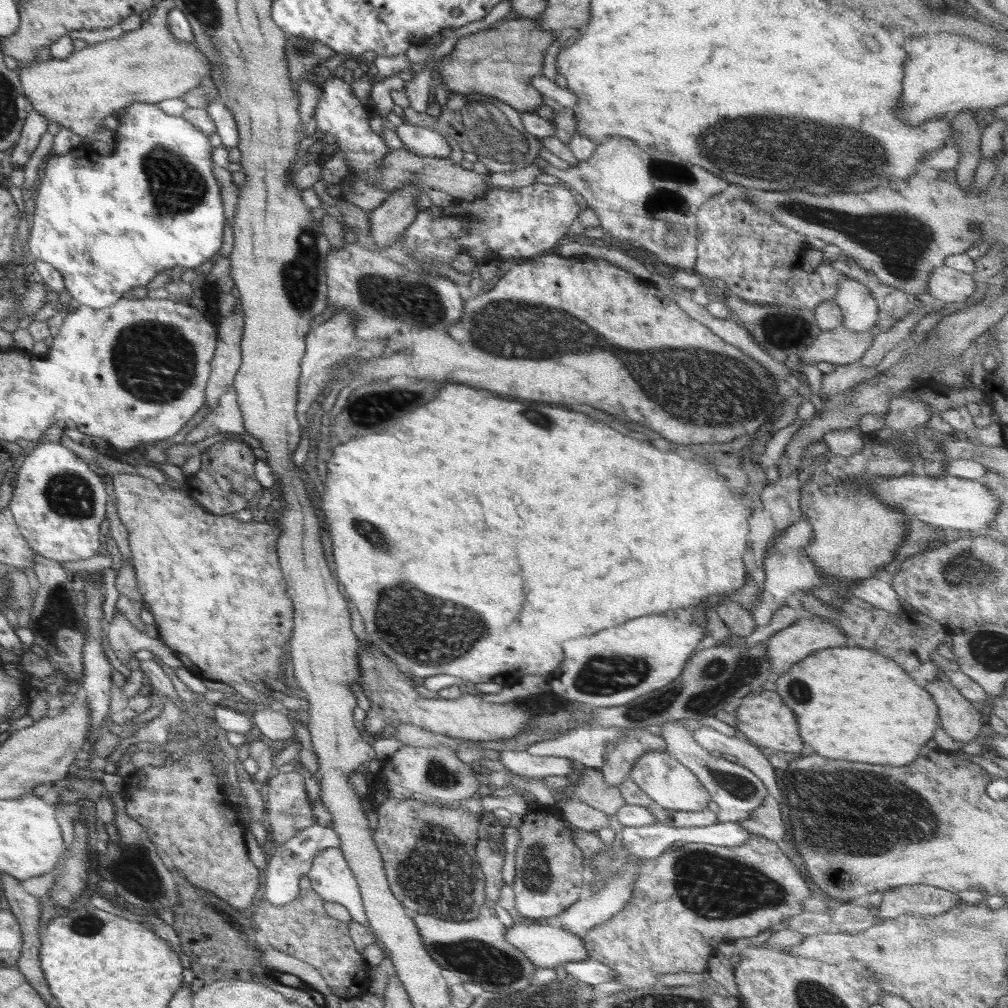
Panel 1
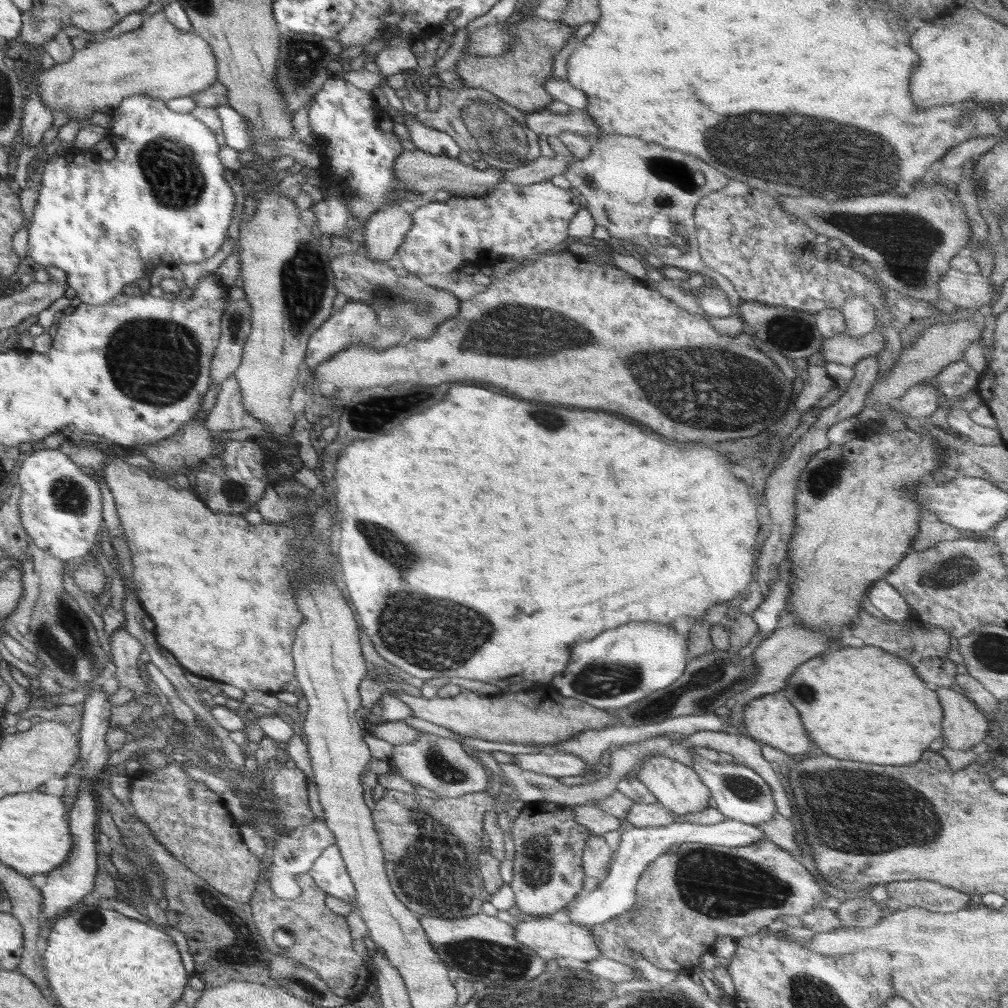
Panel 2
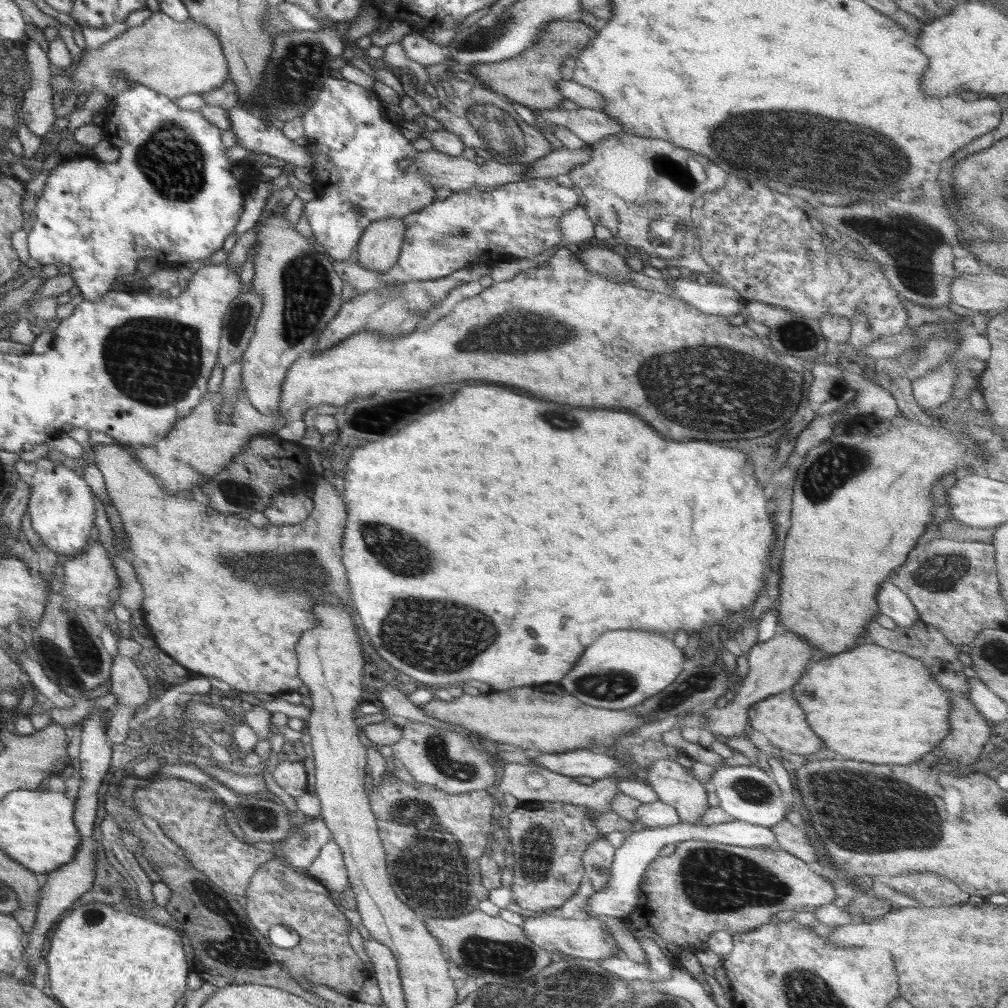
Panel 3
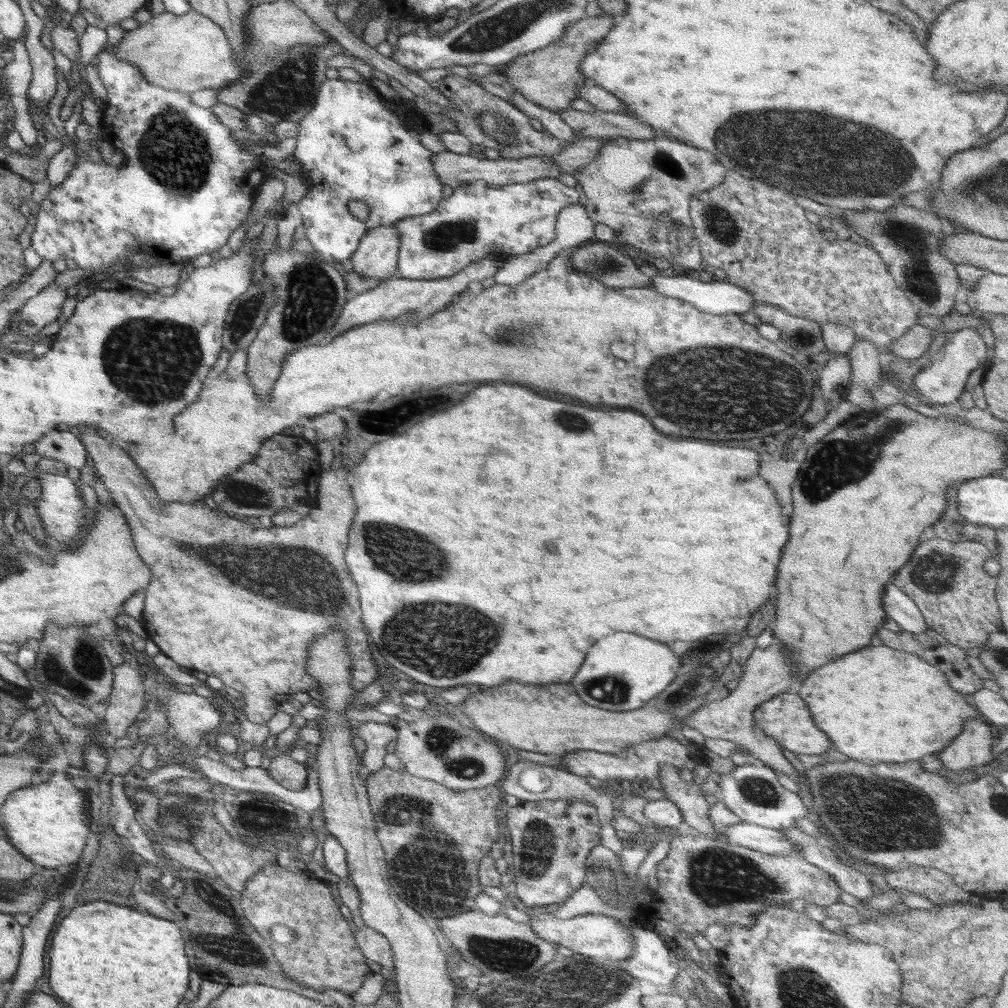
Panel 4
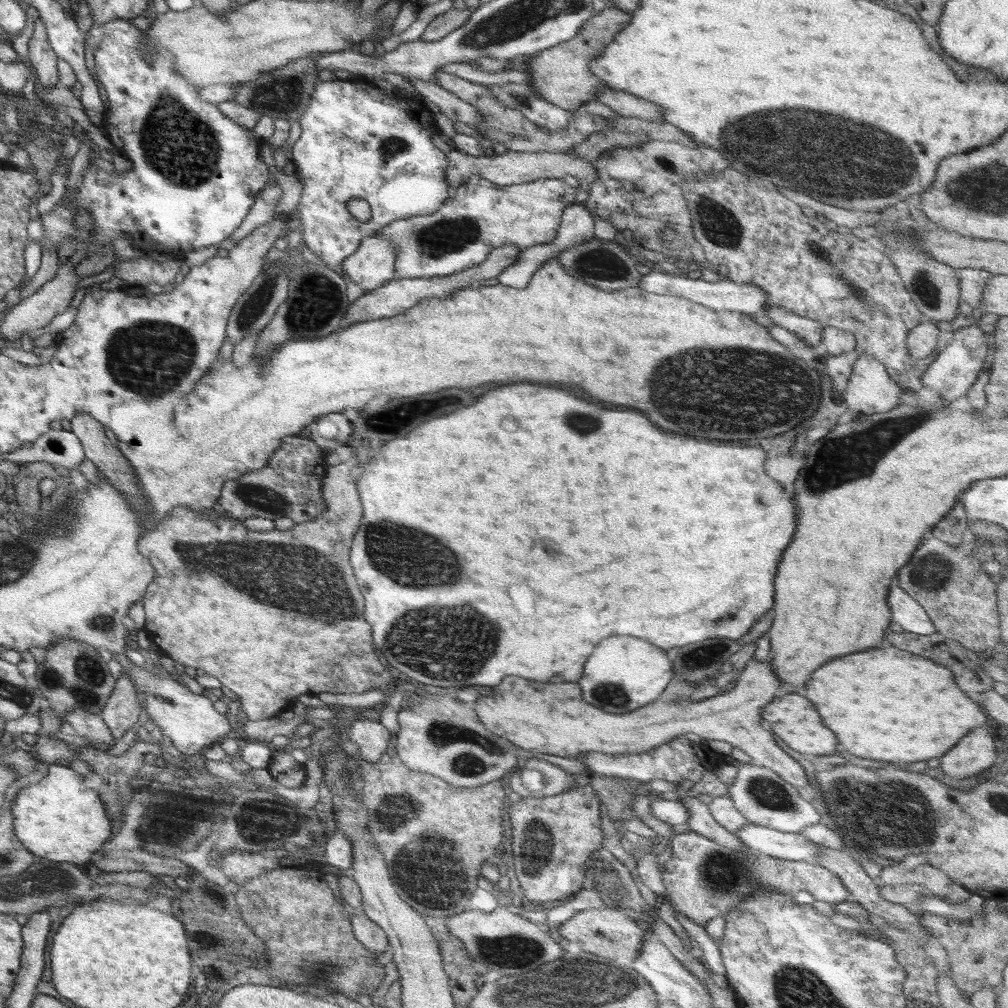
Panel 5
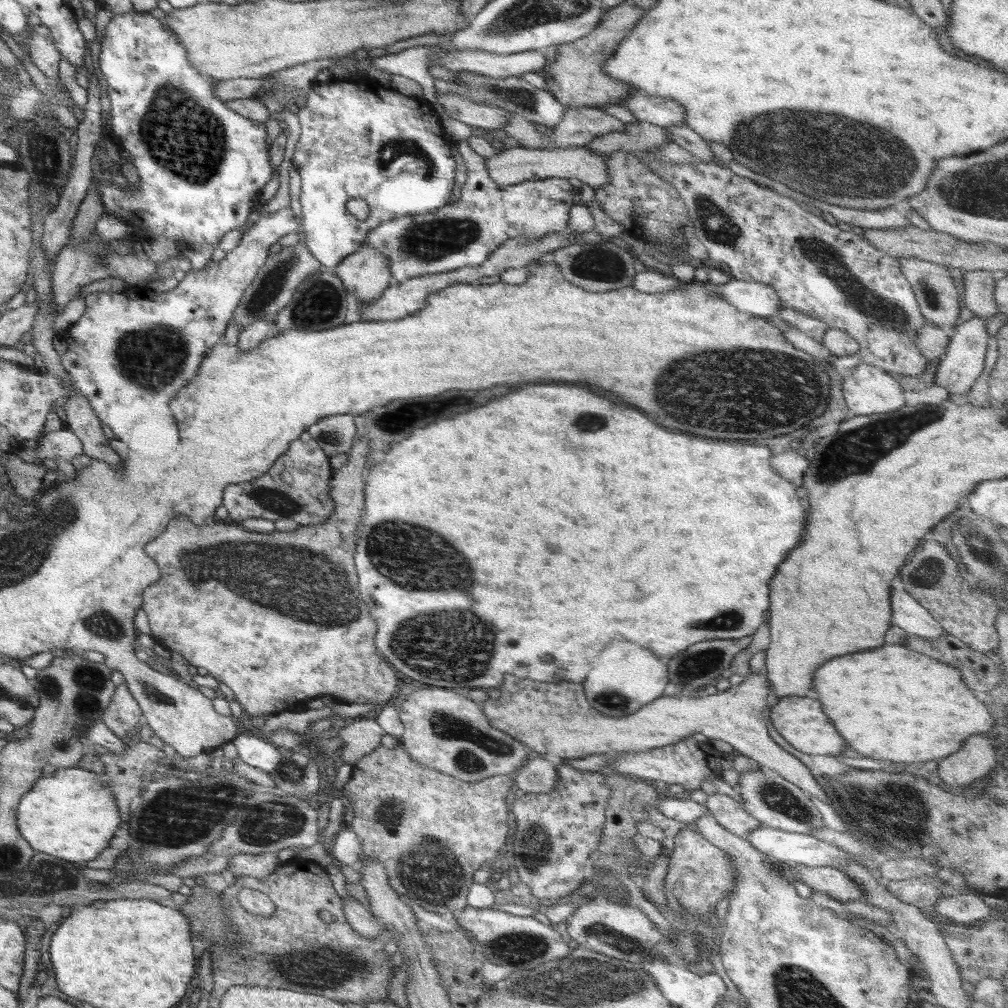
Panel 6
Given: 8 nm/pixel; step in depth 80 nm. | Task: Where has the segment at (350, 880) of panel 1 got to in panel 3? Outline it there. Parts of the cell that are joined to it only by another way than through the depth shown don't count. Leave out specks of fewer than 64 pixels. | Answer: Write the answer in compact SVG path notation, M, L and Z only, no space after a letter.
M333 839L322 847L309 872L312 876L318 876L318 880L326 880L322 886L326 886L332 894L342 894L350 886L341 848Z

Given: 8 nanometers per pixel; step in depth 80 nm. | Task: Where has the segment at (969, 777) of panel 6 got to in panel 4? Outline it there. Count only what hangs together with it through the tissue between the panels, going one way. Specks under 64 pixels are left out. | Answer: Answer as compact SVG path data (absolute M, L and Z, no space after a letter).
M983 717L968 719L963 722L962 732L947 743L939 758L950 770L986 765L998 757L991 754L991 747L997 739Z

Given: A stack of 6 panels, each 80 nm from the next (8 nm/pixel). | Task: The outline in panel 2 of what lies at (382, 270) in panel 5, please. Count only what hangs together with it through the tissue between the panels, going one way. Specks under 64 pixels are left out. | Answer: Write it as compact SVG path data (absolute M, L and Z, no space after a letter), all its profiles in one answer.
M402 203L384 205L369 216L364 230L365 255L388 262L412 226L411 208Z

